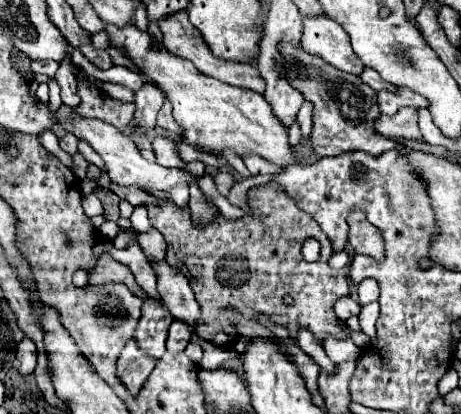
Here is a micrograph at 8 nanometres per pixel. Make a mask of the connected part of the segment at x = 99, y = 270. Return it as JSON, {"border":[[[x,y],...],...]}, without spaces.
{"border":[[[106,255],[102,257],[94,269],[92,269],[92,275],[90,275],[90,283],[92,285],[106,285],[106,283],[124,283],[132,295],[140,297],[142,301],[146,301],[146,293],[144,289],[134,281],[134,275],[130,271],[130,267],[114,261],[114,257]]]}

